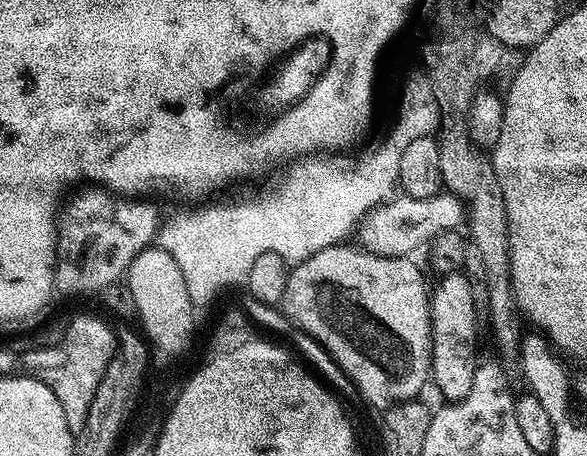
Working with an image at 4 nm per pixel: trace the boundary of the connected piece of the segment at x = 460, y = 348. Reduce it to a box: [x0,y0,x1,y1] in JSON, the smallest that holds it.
[428,271,476,401]

